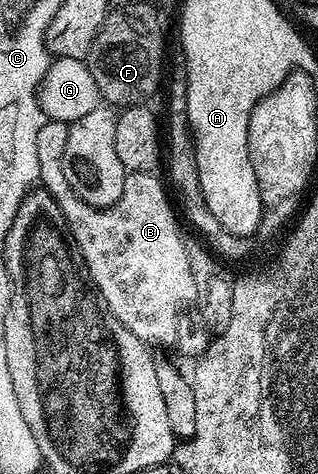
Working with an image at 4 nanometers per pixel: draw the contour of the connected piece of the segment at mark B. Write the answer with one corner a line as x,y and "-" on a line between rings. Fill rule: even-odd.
46,120
38,132
38,168
39,181
43,189
49,190
64,217
64,224
75,249
78,251
84,269
87,270
92,285
99,292
100,298
138,340
147,342
149,347
171,347
175,343
175,332
180,316
195,303
196,285
194,272
190,268
190,256
186,256
185,235
180,234
176,223
176,214
172,211
172,202
164,191
164,186
155,177
155,173
125,173
122,196
113,206
97,208
86,204
66,184
66,176
60,171
60,161
64,155
64,136
68,133
69,123

